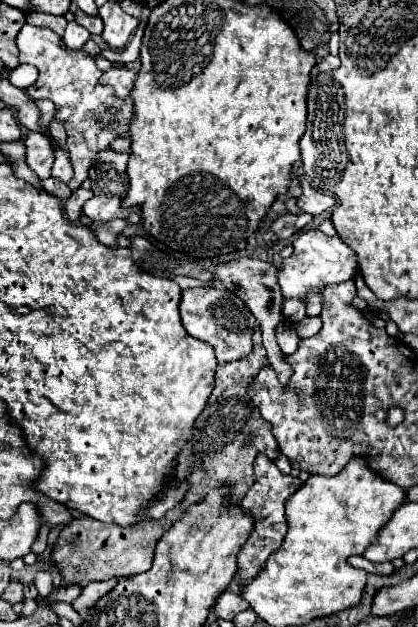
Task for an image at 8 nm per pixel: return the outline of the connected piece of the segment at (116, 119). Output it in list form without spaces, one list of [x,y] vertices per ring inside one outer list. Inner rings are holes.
[[[25,25],[17,35],[19,61],[35,65],[39,69],[39,79],[27,89],[31,99],[49,99],[55,103],[55,119],[67,131],[67,151],[75,177],[69,187],[77,189],[87,179],[89,167],[95,165],[95,159],[101,151],[109,149],[117,137],[129,135],[129,125],[133,121],[133,103],[123,101],[111,91],[111,87],[101,85],[101,71],[95,65],[93,57],[85,51],[73,51],[63,47],[63,39],[49,27]]]

